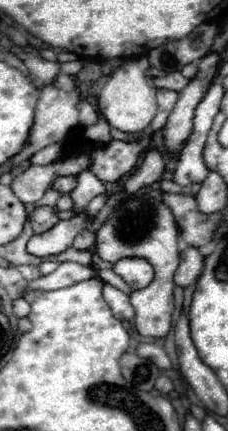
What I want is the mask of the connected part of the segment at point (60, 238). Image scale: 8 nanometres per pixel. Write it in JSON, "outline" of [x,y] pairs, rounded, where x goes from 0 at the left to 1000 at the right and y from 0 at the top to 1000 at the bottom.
{"outline":[[[329,497],[311,501],[303,510],[259,510],[215,538],[189,538],[189,543],[154,543],[127,566],[118,566],[118,580],[171,599],[197,599],[197,594],[241,594],[276,580],[294,580],[329,548],[346,538],[364,538],[373,529],[390,529],[390,520],[408,515],[408,506],[390,497]]]}

